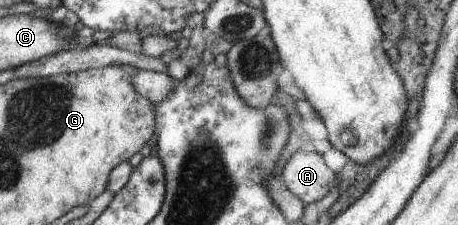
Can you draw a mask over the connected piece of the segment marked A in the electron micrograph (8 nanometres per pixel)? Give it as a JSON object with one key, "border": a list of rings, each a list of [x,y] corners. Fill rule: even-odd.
{"border":[[[306,151],[295,152],[284,164],[280,176],[286,188],[306,205],[325,197],[329,183],[337,179],[321,154]]]}

